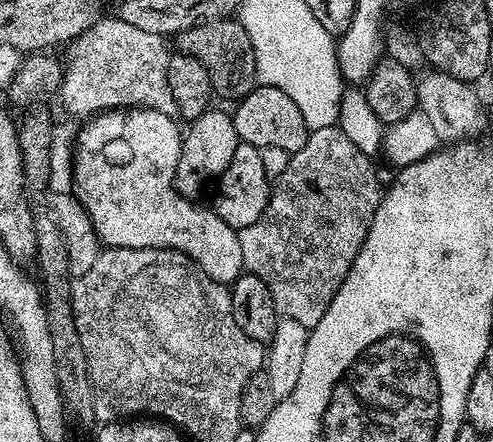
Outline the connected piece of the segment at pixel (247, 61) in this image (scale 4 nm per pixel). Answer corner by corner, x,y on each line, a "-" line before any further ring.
238,18
210,19
208,23
198,23
184,31
180,31
177,36
177,42
179,42
178,50
182,52
182,54
197,57
197,61
201,61
201,65
205,65
205,69
209,73
212,92
214,92
218,98
220,95
223,99
238,101
242,99
243,96
255,90
257,86
255,50
249,41
249,33
245,33
245,29
239,24

